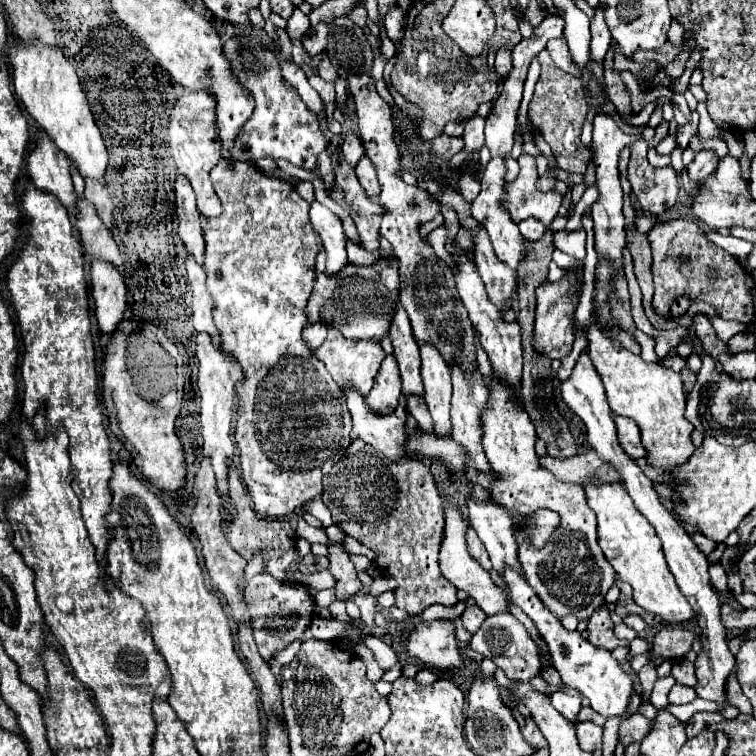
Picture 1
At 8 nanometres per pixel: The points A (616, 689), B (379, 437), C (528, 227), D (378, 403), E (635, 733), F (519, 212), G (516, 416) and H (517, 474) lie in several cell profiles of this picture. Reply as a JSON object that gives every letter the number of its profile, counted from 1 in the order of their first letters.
{"A":1,"B":2,"C":3,"D":4,"E":5,"F":6,"G":7,"H":7}

